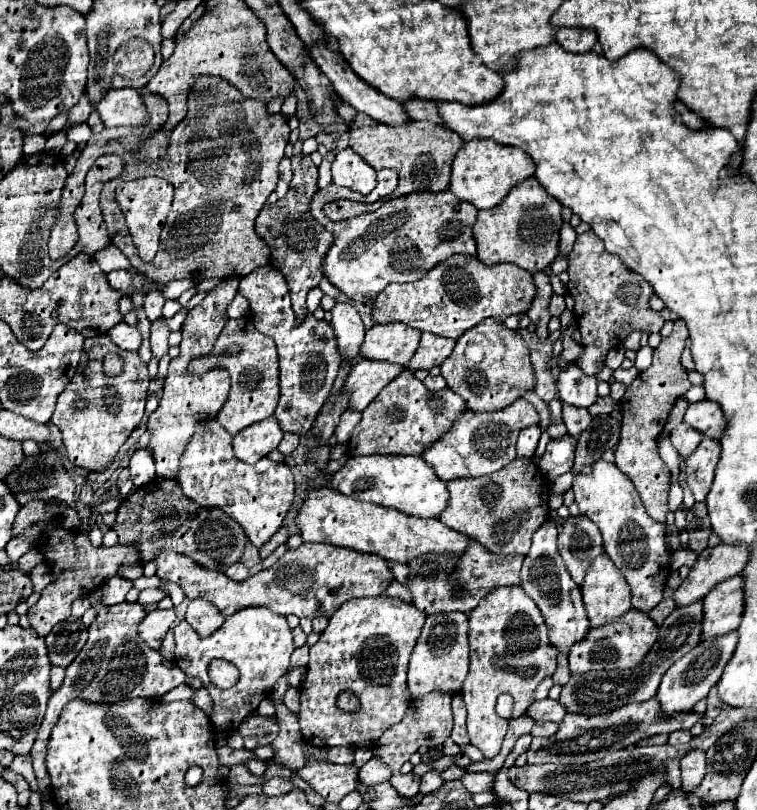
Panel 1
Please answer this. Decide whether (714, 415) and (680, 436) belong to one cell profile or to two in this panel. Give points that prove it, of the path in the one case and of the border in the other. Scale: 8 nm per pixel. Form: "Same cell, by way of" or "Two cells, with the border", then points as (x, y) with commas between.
Two cells, with the border (684, 421), (687, 422), (690, 426), (692, 426), (693, 429), (696, 429), (698, 430), (698, 432), (701, 432), (705, 437)

